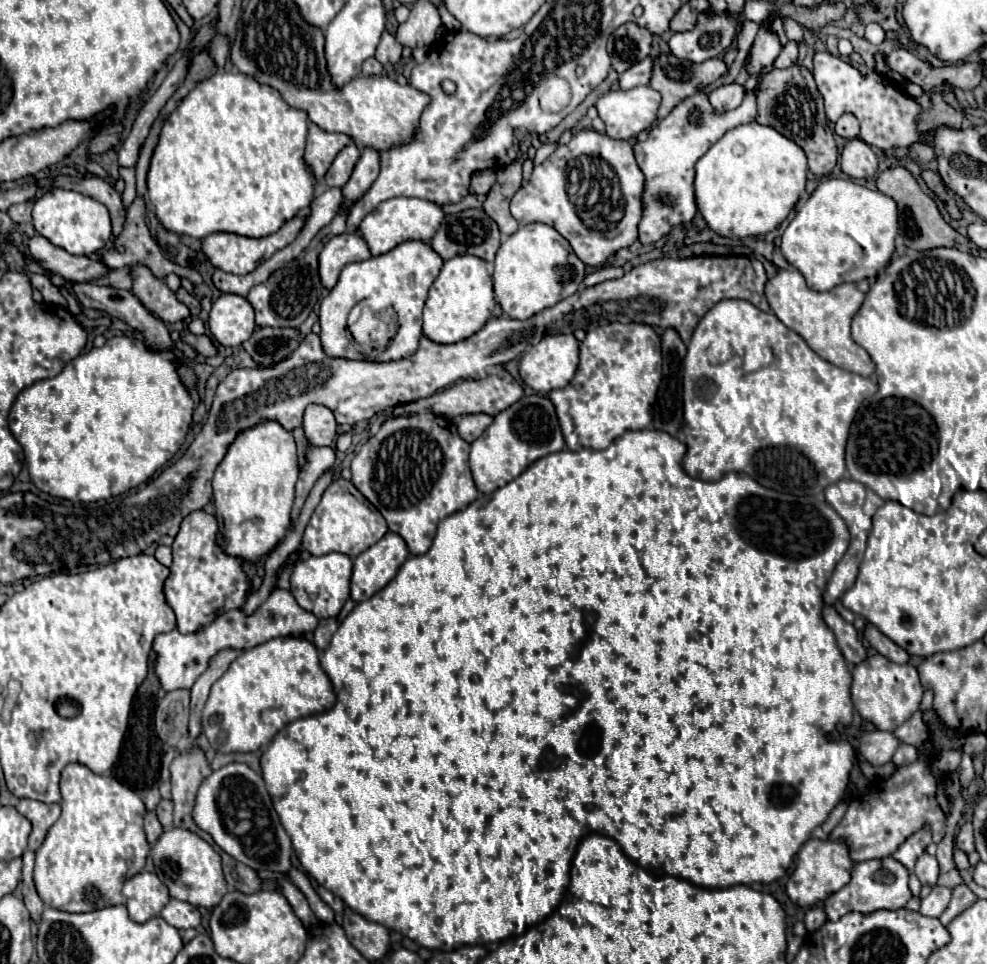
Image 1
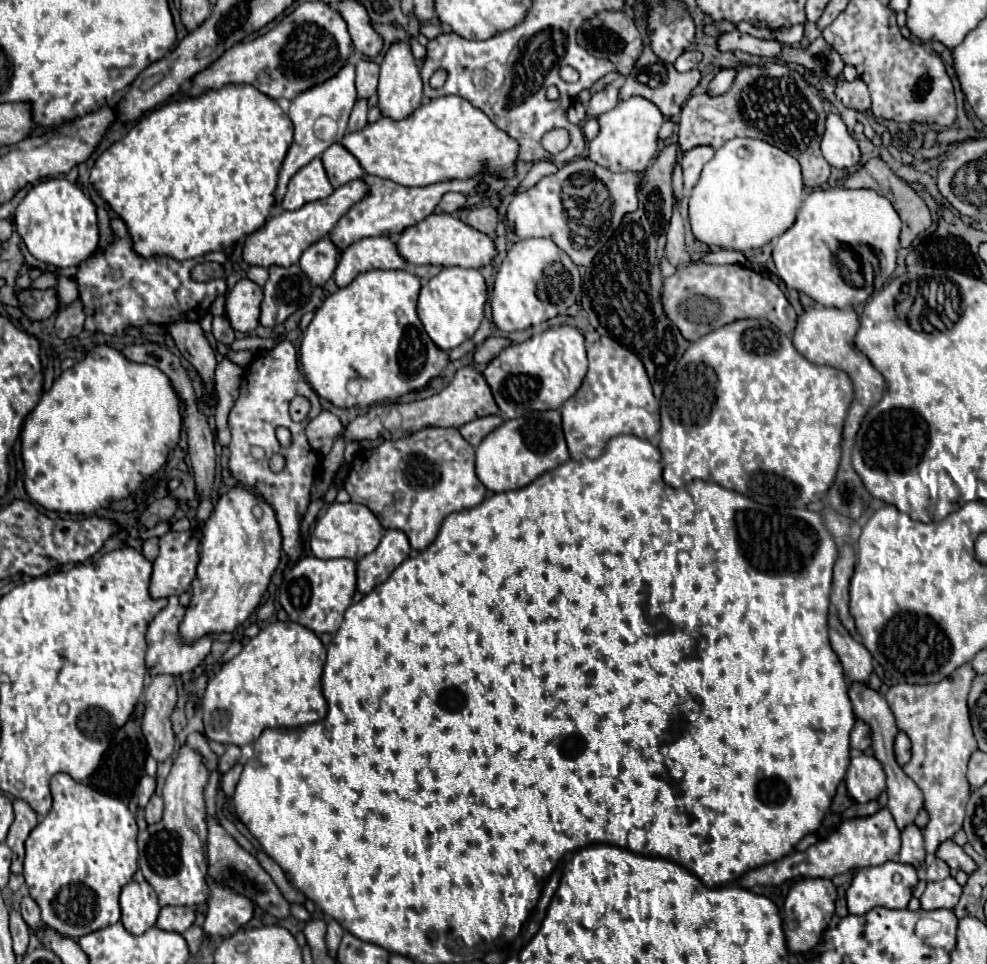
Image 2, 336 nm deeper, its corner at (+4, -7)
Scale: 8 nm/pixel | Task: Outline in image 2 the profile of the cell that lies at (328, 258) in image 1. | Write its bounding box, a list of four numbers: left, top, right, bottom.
[334,237,408,287]

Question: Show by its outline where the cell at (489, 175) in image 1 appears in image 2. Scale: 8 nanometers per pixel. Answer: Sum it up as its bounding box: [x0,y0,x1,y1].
[434,193,466,213]

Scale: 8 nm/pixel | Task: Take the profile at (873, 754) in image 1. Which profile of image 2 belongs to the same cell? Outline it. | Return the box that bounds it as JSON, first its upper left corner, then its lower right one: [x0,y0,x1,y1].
[846,755,886,803]

